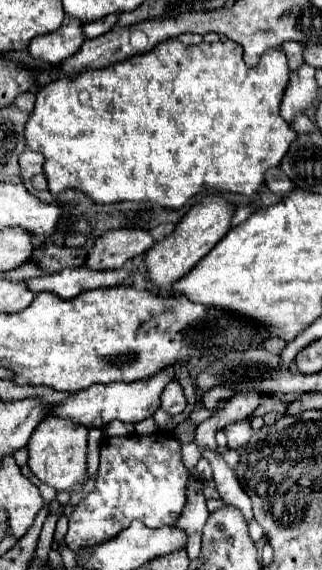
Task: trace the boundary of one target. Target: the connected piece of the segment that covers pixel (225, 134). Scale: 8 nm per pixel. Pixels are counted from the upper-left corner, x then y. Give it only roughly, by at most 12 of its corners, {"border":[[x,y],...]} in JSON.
{"border":[[178,39],[36,93],[52,195],[256,195],[282,49]]}

